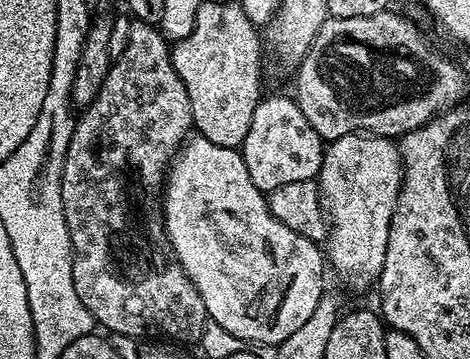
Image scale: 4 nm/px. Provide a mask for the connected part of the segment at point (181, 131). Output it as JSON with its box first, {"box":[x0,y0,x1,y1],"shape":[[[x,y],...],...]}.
{"box":[62,20,209,342],"shape":[[[132,20],[132,25],[130,26],[130,38],[126,42],[126,50],[122,50],[120,57],[112,61],[110,70],[106,74],[106,82],[102,82],[102,86],[98,90],[98,94],[94,98],[94,102],[87,104],[81,112],[84,113],[79,113],[78,119],[76,121],[76,129],[70,138],[70,146],[66,150],[66,158],[64,159],[64,169],[62,170],[62,210],[66,214],[66,226],[70,230],[70,242],[72,243],[72,261],[74,262],[74,290],[78,290],[78,298],[82,298],[82,306],[86,306],[86,310],[90,310],[93,321],[95,321],[99,327],[101,324],[102,327],[109,328],[109,330],[104,329],[109,333],[117,332],[117,334],[120,336],[144,336],[147,334],[147,332],[161,332],[161,334],[164,335],[161,337],[167,338],[172,342],[180,342],[176,340],[194,340],[194,342],[199,341],[201,336],[204,335],[205,325],[209,321],[208,311],[202,302],[202,294],[198,294],[198,290],[188,280],[188,275],[182,270],[182,266],[177,262],[176,257],[168,243],[168,238],[164,231],[161,204],[162,193],[166,187],[166,177],[168,175],[168,170],[172,159],[176,156],[176,153],[179,152],[180,147],[183,146],[184,141],[188,139],[190,133],[193,131],[192,111],[190,110],[190,94],[186,94],[186,86],[182,82],[182,78],[178,76],[178,70],[174,70],[172,50],[169,41],[166,39],[164,33],[160,31],[157,25],[147,24],[141,20]]]}

